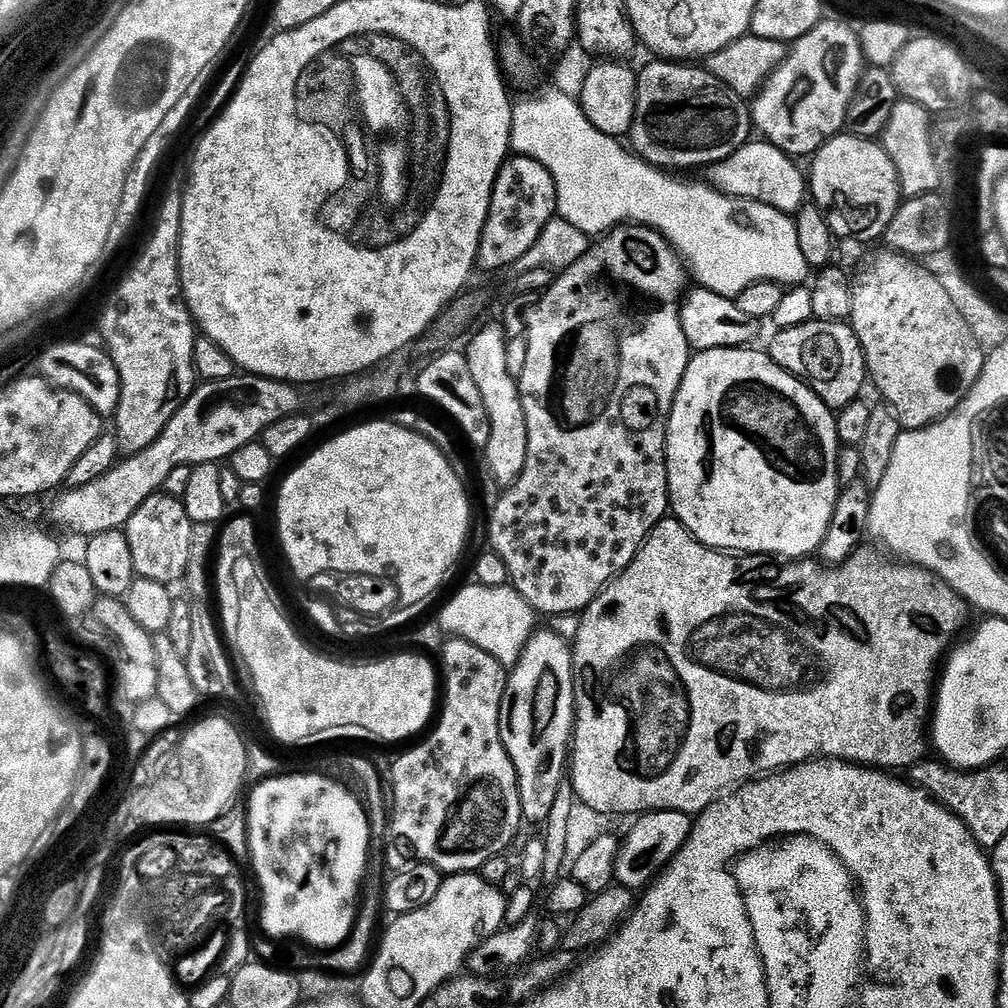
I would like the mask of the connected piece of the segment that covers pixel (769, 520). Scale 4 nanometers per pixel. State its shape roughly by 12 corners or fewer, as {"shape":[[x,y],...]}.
{"shape":[[755,347],[696,352],[668,503],[729,554],[819,553],[836,412]]}

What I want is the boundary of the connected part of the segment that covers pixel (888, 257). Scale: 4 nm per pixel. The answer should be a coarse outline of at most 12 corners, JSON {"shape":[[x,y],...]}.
{"shape":[[902,252],[851,277],[850,323],[901,429],[968,397],[986,350]]}

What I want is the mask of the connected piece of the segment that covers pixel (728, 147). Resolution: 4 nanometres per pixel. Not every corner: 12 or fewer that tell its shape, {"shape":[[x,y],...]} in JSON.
{"shape":[[707,67],[639,69],[630,133],[661,170],[748,143],[745,97]]}

